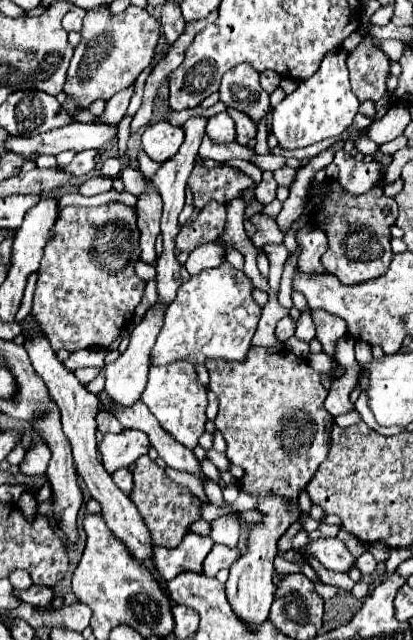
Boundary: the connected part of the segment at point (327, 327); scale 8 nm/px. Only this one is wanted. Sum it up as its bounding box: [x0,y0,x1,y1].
[311,309,347,355]

